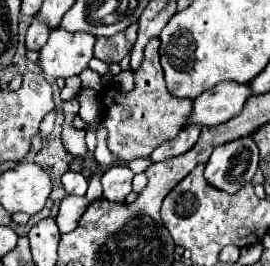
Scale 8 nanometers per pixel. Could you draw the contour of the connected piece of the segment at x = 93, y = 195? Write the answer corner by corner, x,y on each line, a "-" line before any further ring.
92,175
90,179
90,187
88,187
88,193
86,193
86,199
92,203
96,199
102,197
102,185
100,185
100,175

